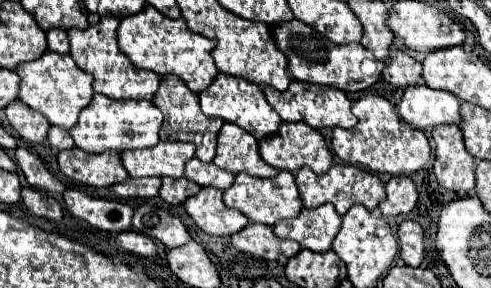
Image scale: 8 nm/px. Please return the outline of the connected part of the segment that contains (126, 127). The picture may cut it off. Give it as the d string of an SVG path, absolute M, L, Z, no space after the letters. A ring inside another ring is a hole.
M95 94L89 108L81 112L79 122L69 132L75 140L75 146L89 154L101 154L107 150L125 152L137 148L153 148L159 142L161 124L163 114L149 100L109 100L107 96Z

